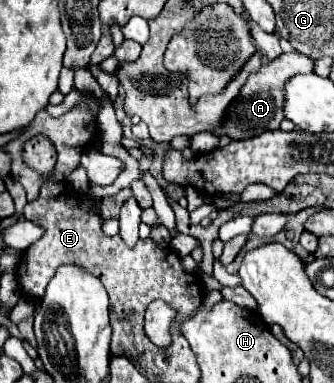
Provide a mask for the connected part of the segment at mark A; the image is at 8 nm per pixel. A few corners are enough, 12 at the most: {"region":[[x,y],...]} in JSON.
{"region":[[293,51],[251,73],[211,133],[249,139],[283,121],[283,83],[313,71]]}

